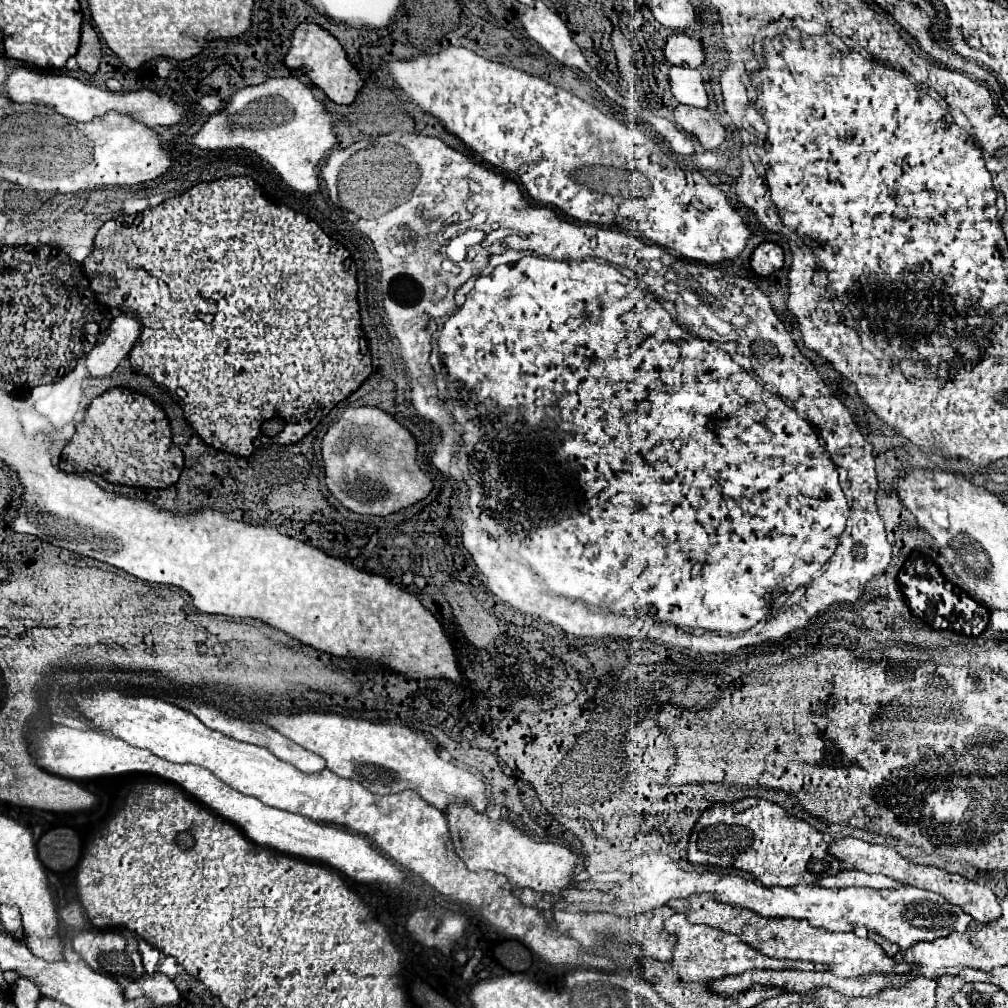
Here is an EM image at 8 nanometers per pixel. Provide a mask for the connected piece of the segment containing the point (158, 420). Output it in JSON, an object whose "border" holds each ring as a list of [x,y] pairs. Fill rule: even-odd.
{"border":[[[126,388],[106,390],[94,398],[74,438],[66,444],[60,468],[74,474],[98,474],[112,484],[134,488],[168,488],[184,466],[182,450],[172,444],[166,414],[140,392]]]}

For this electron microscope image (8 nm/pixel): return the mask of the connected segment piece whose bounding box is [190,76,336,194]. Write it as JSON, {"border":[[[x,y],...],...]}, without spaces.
{"border":[[[268,78],[258,86],[236,90],[228,102],[212,114],[190,138],[200,150],[246,150],[266,160],[286,186],[300,194],[318,190],[318,166],[326,152],[336,144],[334,124],[312,90],[298,78]]]}

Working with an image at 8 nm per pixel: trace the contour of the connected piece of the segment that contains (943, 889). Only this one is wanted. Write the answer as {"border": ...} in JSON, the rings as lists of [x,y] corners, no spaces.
{"border":[[[842,838],[842,840],[834,842],[834,844],[830,844],[828,852],[832,856],[836,856],[846,870],[860,870],[860,872],[866,872],[866,874],[884,874],[884,876],[888,876],[892,880],[898,880],[900,884],[910,884],[910,886],[918,886],[918,888],[942,894],[948,902],[958,904],[962,910],[966,910],[978,922],[986,924],[990,920],[998,920],[998,916],[1000,916],[998,898],[988,886],[980,886],[980,884],[976,884],[976,882],[972,882],[972,880],[968,880],[968,878],[964,878],[960,874],[950,874],[950,872],[934,868],[934,866],[912,864],[892,848],[874,846],[874,844],[856,840],[856,838]]]}

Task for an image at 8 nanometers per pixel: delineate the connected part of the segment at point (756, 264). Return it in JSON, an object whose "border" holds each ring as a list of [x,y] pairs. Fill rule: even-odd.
{"border":[[[772,242],[760,244],[750,258],[750,268],[758,276],[770,276],[774,270],[782,268],[782,264],[784,264],[784,252],[778,244],[772,244]]]}

